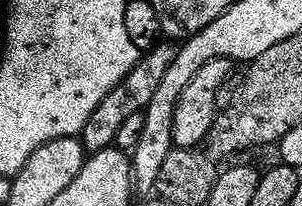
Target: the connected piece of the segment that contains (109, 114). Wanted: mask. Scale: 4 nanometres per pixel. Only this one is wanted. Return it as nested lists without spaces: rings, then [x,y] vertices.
[[[160,44],[154,50],[148,50],[139,59],[139,63],[131,69],[129,76],[101,100],[97,112],[89,116],[89,124],[85,124],[81,135],[83,147],[87,149],[88,155],[96,154],[102,150],[110,150],[115,146],[117,132],[121,132],[121,124],[125,124],[133,116],[146,112],[149,108],[149,100],[157,92],[161,80],[165,80],[165,72],[169,72],[170,66],[175,59],[176,47],[171,44]]]

